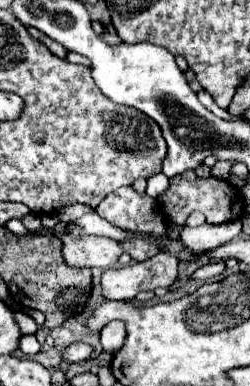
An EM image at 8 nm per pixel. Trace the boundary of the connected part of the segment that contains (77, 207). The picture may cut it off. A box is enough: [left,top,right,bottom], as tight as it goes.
[58,204,92,222]

